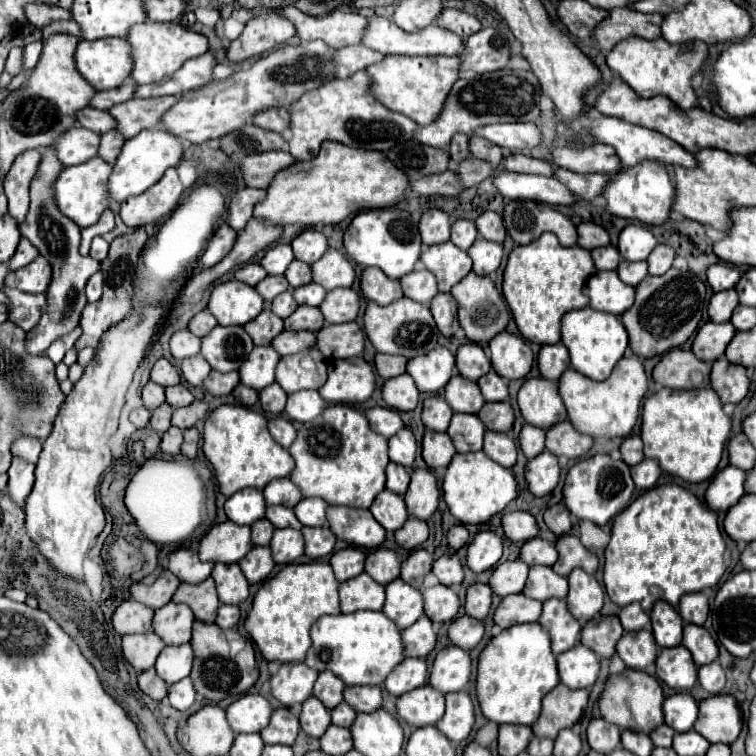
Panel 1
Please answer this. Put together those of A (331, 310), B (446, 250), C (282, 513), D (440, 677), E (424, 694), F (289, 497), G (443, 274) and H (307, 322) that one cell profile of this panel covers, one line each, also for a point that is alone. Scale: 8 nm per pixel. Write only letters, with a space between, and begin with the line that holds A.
A
B G
C
D
E
F
H

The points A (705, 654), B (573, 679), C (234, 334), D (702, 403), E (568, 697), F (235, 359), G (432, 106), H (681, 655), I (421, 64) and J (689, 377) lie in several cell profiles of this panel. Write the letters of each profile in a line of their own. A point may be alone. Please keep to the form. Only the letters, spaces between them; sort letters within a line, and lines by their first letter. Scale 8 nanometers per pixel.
A
B
C F
D
E
G I
H
J

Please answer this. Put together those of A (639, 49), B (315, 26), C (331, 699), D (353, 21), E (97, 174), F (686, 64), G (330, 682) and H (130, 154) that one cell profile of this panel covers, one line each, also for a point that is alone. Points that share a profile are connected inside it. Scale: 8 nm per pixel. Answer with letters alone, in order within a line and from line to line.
A F
B D
C G
E
H

